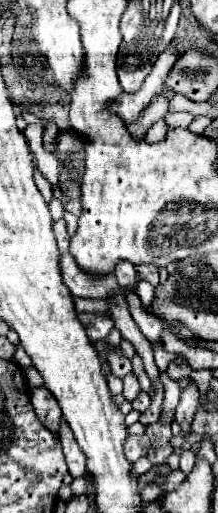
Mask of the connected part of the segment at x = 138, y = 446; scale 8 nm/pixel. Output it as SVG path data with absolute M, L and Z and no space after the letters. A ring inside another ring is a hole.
M127 436L125 444L123 444L123 450L125 450L127 462L133 464L137 458L147 456L147 450L149 450L149 438L147 438L147 436Z

